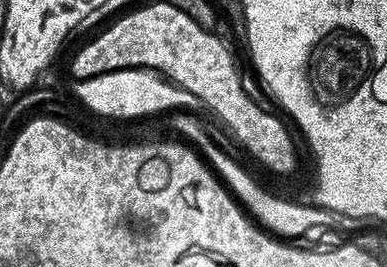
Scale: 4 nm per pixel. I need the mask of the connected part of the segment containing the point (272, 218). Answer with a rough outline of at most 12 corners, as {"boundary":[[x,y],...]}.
{"boundary":[[190,112],[169,118],[242,208],[267,233],[296,240],[334,221],[317,204],[264,188],[202,136]]}

